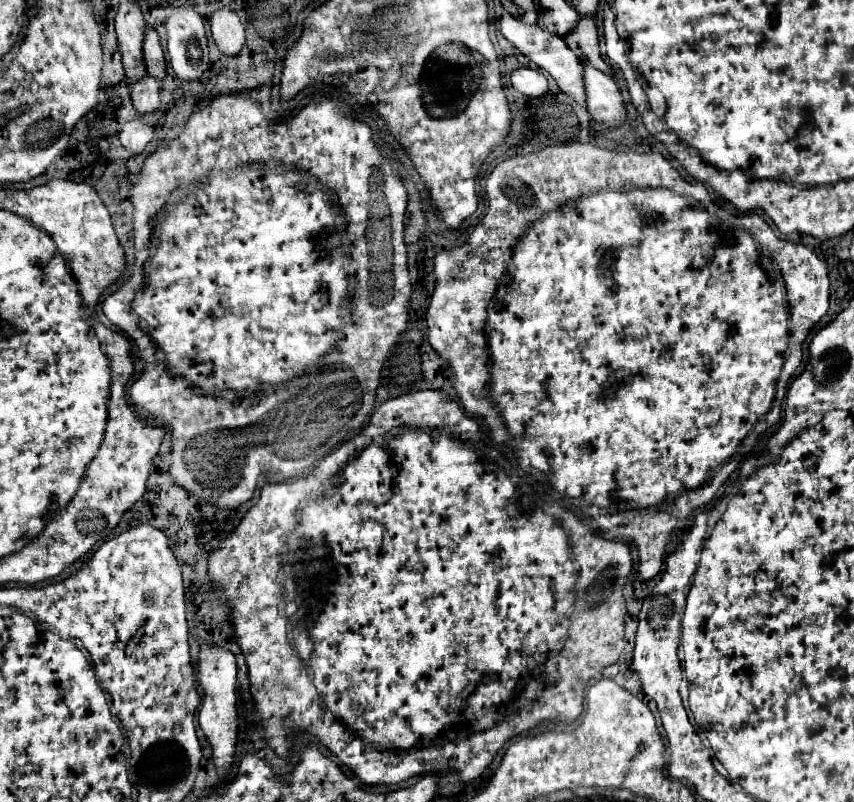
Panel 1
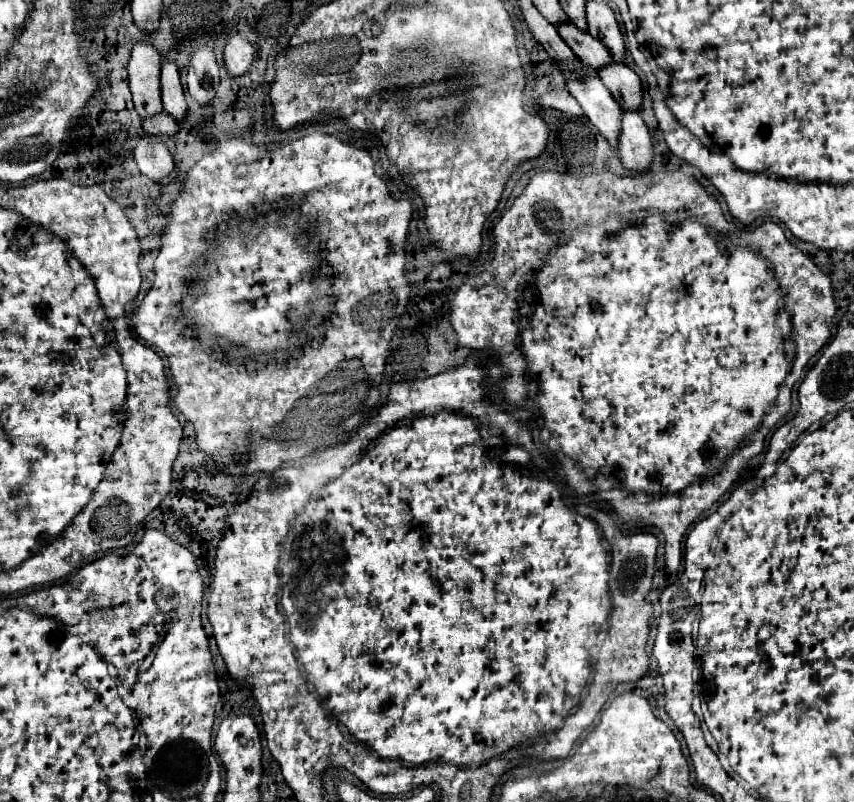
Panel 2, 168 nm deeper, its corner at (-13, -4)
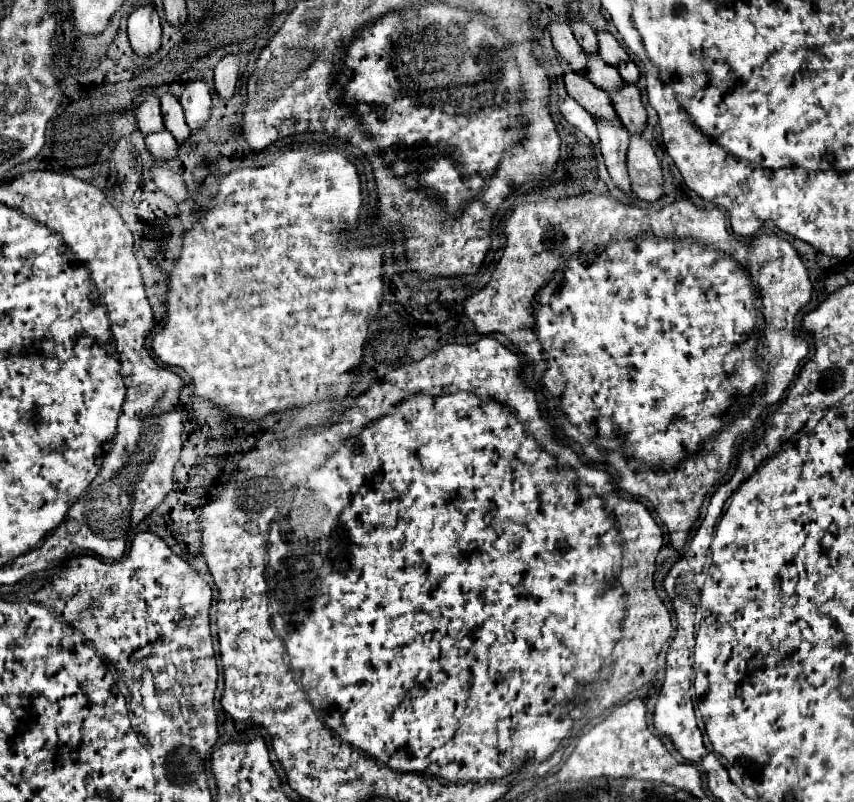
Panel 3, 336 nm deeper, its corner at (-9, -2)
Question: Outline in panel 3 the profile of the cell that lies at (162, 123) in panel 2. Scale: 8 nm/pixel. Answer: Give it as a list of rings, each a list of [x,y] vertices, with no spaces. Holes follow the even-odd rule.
[[[167,129],[145,135],[145,145],[147,145],[147,151],[157,159],[167,159],[177,153],[177,141]]]

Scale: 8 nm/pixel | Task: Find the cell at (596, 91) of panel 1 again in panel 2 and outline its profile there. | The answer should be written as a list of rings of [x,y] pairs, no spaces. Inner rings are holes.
[[[623,111],[623,131],[619,135],[619,159],[623,163],[623,167],[631,173],[637,175],[637,171],[649,171],[651,163],[653,163],[653,145],[651,145],[651,137],[647,131],[647,125],[643,123],[639,113],[633,111]]]

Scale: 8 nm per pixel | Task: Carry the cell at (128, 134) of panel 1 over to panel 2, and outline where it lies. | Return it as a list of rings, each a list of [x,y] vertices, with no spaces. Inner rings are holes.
[[[159,139],[141,141],[133,155],[135,155],[135,161],[139,165],[139,171],[157,183],[163,181],[175,169],[175,163],[173,163],[169,149]]]

